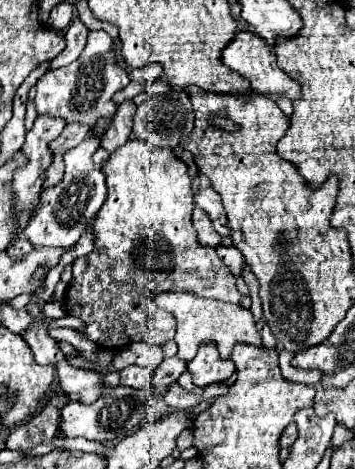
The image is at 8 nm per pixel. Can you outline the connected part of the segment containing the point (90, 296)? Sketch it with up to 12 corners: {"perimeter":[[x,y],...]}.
{"perimeter":[[128,139],[102,165],[94,249],[66,311],[162,345],[160,291],[240,303],[192,227],[186,163]]}

